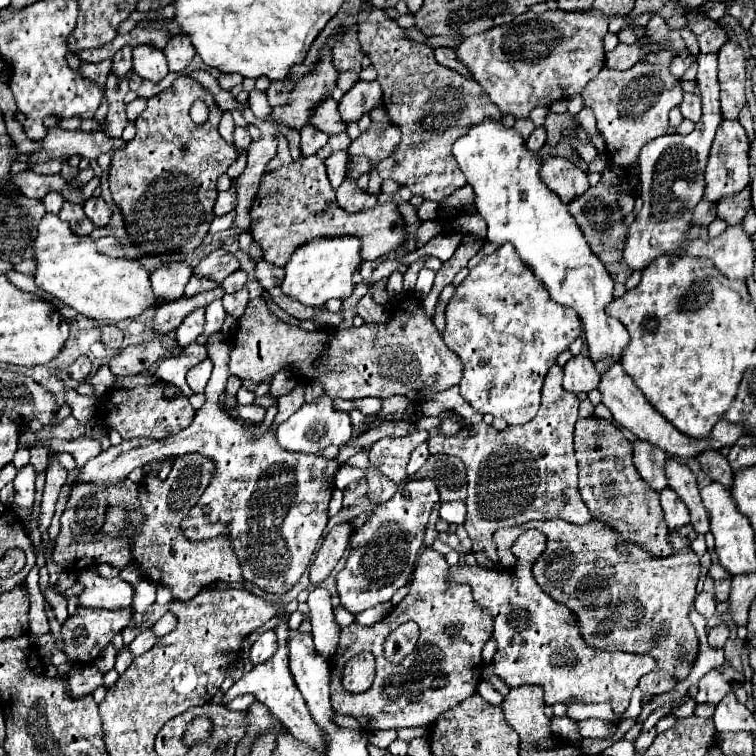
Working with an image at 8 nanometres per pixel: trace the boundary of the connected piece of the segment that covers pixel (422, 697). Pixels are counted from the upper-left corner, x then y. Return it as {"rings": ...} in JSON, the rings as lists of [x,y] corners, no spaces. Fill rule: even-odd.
{"rings":[[[425,547],[413,573],[409,595],[383,621],[371,627],[351,623],[349,627],[341,629],[337,651],[331,657],[331,705],[337,713],[355,717],[369,731],[429,727],[439,713],[465,701],[477,691],[483,667],[481,651],[491,639],[493,615],[473,601],[471,587],[467,583],[453,583],[447,579],[447,575],[447,559],[441,553]],[[405,621],[417,621],[421,627],[421,637],[415,651],[405,657],[403,663],[395,665],[383,657],[381,633],[391,633]],[[447,627],[455,629],[455,635],[449,635]],[[365,649],[369,649],[377,661],[373,687],[369,687],[365,693],[349,693],[339,683],[339,669],[349,661],[349,657]]]}

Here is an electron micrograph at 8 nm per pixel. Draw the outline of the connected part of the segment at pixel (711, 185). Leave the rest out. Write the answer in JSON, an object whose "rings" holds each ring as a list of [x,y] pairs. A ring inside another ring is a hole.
{"rings":[[[723,119],[717,137],[711,147],[709,165],[707,165],[707,187],[705,187],[705,199],[717,203],[723,195],[735,195],[743,191],[749,183],[749,141],[745,135],[745,129],[739,121]]]}

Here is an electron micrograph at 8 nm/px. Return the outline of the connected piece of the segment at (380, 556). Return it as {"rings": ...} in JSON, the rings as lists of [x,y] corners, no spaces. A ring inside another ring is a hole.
{"rings":[[[431,479],[405,481],[389,501],[373,509],[365,525],[355,529],[347,563],[339,571],[335,583],[341,605],[349,613],[357,615],[377,603],[389,601],[393,593],[407,583],[423,545],[429,515],[437,503],[441,503],[441,499]]]}

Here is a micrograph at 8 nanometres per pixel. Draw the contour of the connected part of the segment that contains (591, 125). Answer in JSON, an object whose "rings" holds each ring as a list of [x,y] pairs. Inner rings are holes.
{"rings":[[[585,107],[585,109],[577,115],[577,121],[585,132],[589,134],[588,137],[590,139],[597,133],[595,115],[593,115],[593,111],[591,111],[589,107]]]}

